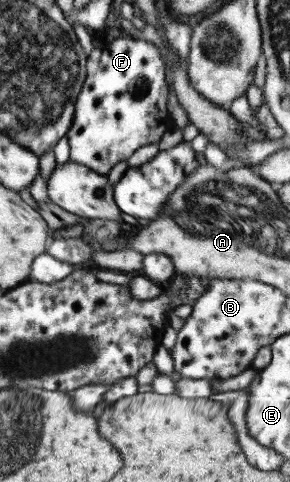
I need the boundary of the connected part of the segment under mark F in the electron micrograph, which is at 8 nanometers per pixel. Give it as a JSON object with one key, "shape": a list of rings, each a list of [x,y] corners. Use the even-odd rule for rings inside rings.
{"shape":[[[118,37],[101,46],[99,66],[83,80],[75,98],[73,118],[67,134],[71,160],[106,177],[116,162],[126,161],[137,148],[159,142],[164,132],[175,128],[166,110],[168,87],[164,82],[163,62],[152,43],[132,37]]]}

